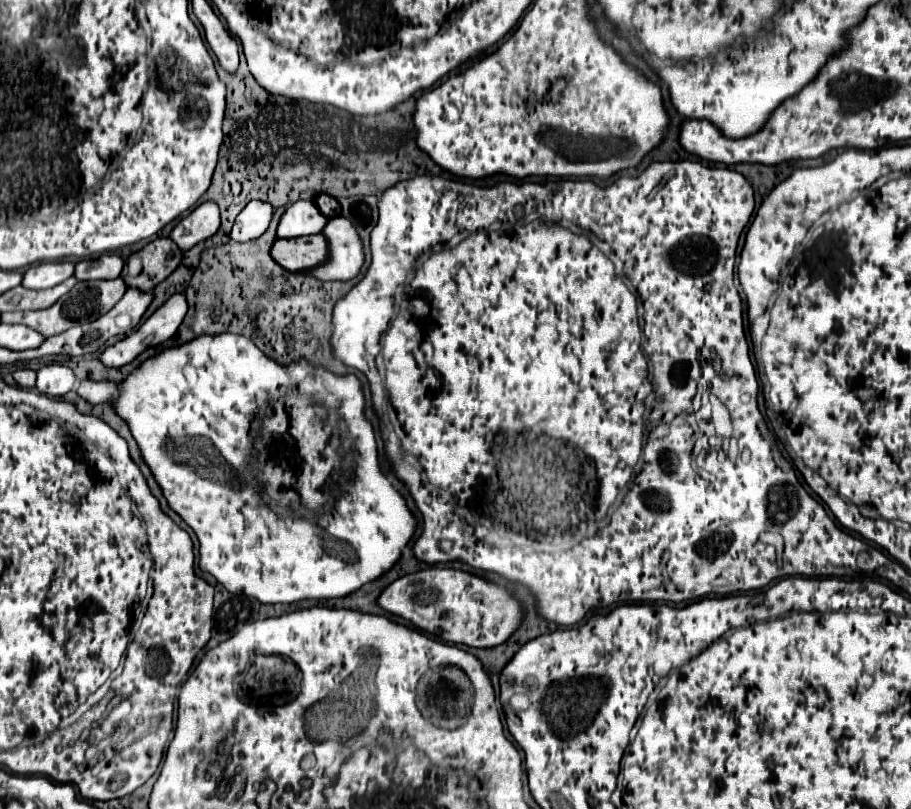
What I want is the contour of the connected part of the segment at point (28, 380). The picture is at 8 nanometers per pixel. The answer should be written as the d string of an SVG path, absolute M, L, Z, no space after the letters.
M17 370L17 372L13 372L13 378L23 388L35 386L35 370Z

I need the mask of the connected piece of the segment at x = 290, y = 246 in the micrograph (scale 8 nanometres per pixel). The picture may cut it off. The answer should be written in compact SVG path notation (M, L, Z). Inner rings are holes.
M321 234L287 240L277 238L271 246L271 256L281 268L289 272L307 270L327 258L327 242Z

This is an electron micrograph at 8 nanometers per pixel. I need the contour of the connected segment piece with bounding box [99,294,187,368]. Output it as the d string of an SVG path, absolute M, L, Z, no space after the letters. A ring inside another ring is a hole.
M175 294L159 310L155 310L131 336L125 336L117 344L105 348L99 354L101 364L107 368L121 368L133 362L145 350L157 348L177 332L185 314L187 314L185 296Z

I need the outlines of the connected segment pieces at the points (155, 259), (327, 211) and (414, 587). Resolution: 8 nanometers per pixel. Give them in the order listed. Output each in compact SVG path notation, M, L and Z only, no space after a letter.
M157 238L149 242L141 252L137 252L141 260L141 274L131 278L127 274L127 266L121 272L123 282L127 288L139 288L145 292L151 292L159 282L163 282L181 262L179 248L169 238Z
M319 194L319 196L315 196L315 200L313 200L313 202L315 202L315 204L317 204L317 208L321 210L321 214L323 214L323 216L327 216L327 218L331 218L331 216L339 216L339 214L341 214L339 202L337 202L335 198L327 196L327 194Z
M427 568L407 574L389 584L379 594L377 604L385 612L405 618L415 628L443 642L473 648L493 648L503 644L521 622L521 608L503 586L453 568Z

